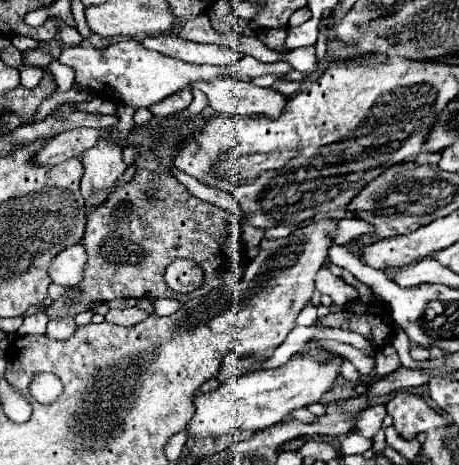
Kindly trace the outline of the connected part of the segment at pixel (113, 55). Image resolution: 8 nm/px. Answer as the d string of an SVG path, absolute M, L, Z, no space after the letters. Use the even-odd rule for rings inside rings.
M123 40L117 44L111 44L103 50L99 48L83 48L83 46L73 46L61 52L59 56L61 64L71 66L75 70L75 80L79 84L85 84L89 90L95 90L103 98L119 98L123 104L129 104L133 108L149 108L151 104L161 102L163 98L191 86L193 82L209 82L213 78L239 78L239 76L263 76L263 74L285 74L291 70L287 62L273 62L273 64L263 64L251 56L245 56L237 60L233 66L195 66L187 64L175 58L167 58L159 52L145 50L137 40Z

